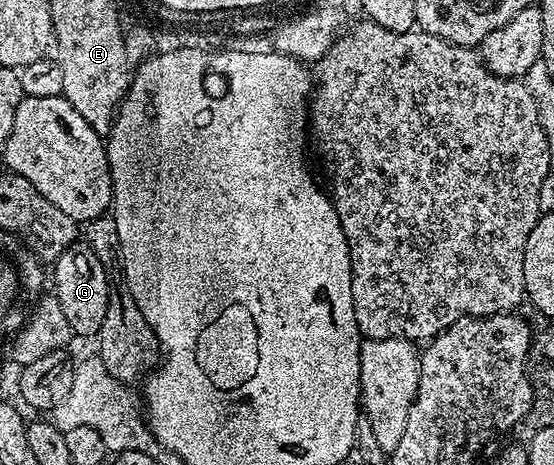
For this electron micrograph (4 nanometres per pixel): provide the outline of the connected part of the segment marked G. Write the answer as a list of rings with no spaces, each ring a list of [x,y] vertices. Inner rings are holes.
[[[74,243],[52,262],[53,286],[51,292],[63,309],[70,330],[81,337],[96,338],[99,327],[103,327],[103,315],[107,315],[107,303],[111,292],[109,276],[105,274],[103,263],[99,263],[99,255],[91,251],[84,243]]]

